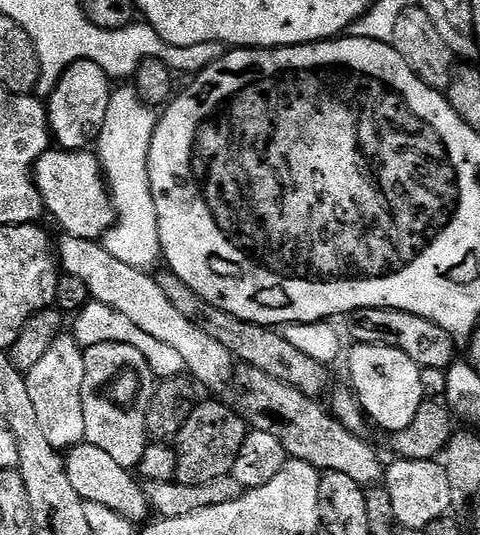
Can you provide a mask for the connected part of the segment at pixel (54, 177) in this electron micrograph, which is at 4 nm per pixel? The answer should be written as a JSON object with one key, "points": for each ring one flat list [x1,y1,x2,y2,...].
{"points":[[51,148,35,163,34,182,38,185,45,212,58,220,65,236,98,241,114,225,114,204,102,164,93,152]]}

